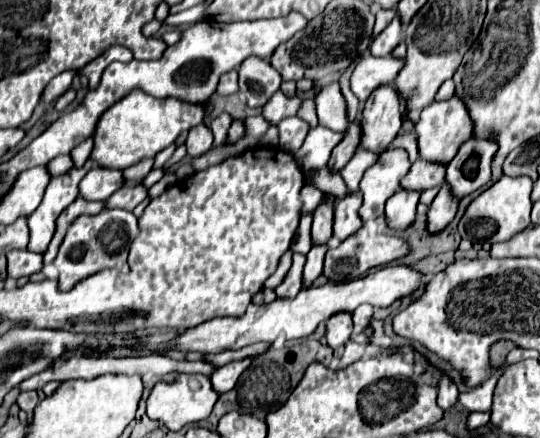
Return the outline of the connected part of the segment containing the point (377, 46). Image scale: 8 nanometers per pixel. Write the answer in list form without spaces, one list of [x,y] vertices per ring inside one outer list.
[[[396,16],[372,42],[370,52],[374,56],[388,56],[400,42],[402,42],[402,24],[400,24],[400,16]]]

